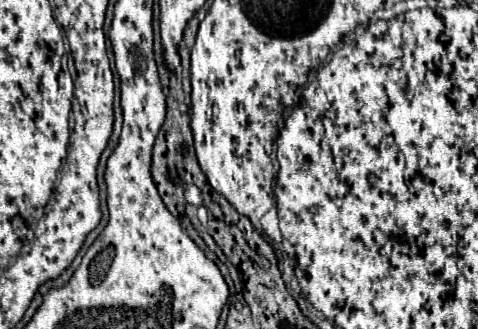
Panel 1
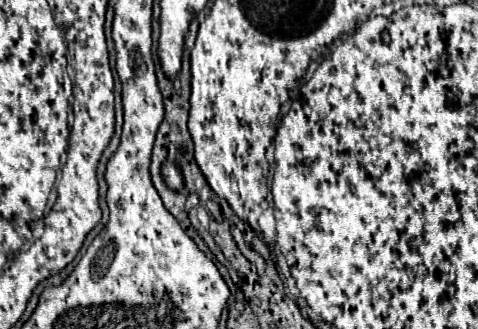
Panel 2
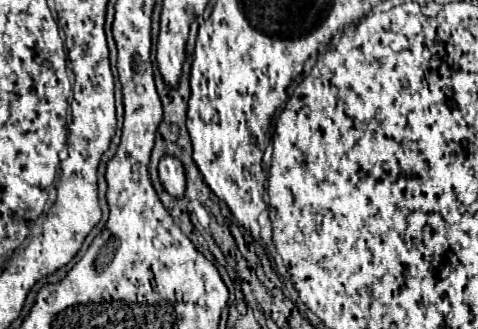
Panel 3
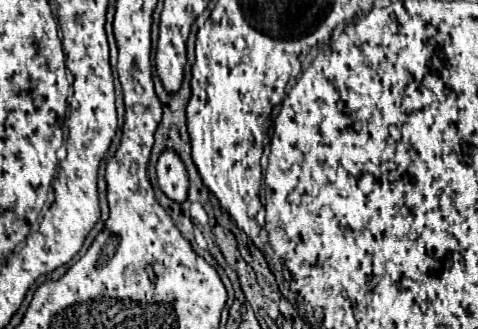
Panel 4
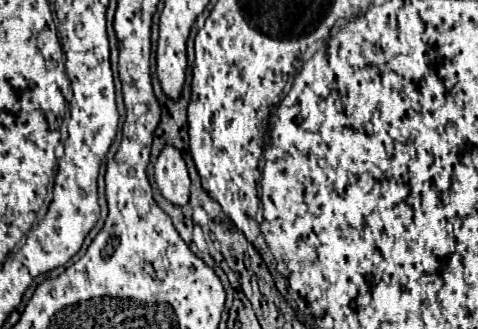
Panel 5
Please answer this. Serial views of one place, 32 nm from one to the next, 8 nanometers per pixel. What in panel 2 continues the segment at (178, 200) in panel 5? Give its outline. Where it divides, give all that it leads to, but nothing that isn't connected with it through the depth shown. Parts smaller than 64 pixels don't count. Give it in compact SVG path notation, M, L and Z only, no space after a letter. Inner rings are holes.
M166 162L166 164L162 166L162 172L164 172L164 178L166 178L166 182L168 182L168 186L170 186L172 190L180 190L180 188L184 186L182 172L180 172L180 168L178 168L176 164Z

